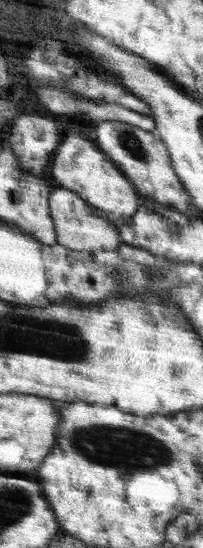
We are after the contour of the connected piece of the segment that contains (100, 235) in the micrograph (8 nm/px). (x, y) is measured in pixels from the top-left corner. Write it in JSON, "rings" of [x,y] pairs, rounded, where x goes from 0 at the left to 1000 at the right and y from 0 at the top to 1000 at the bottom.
{"rings":[[[276,338],[241,374],[256,380],[256,400],[276,412],[276,425],[291,431],[281,442],[300,447],[365,458],[468,460],[552,458],[596,445],[591,423],[576,423],[567,411],[532,400],[507,401],[498,394],[478,394],[478,378],[429,372],[389,354]]]}

